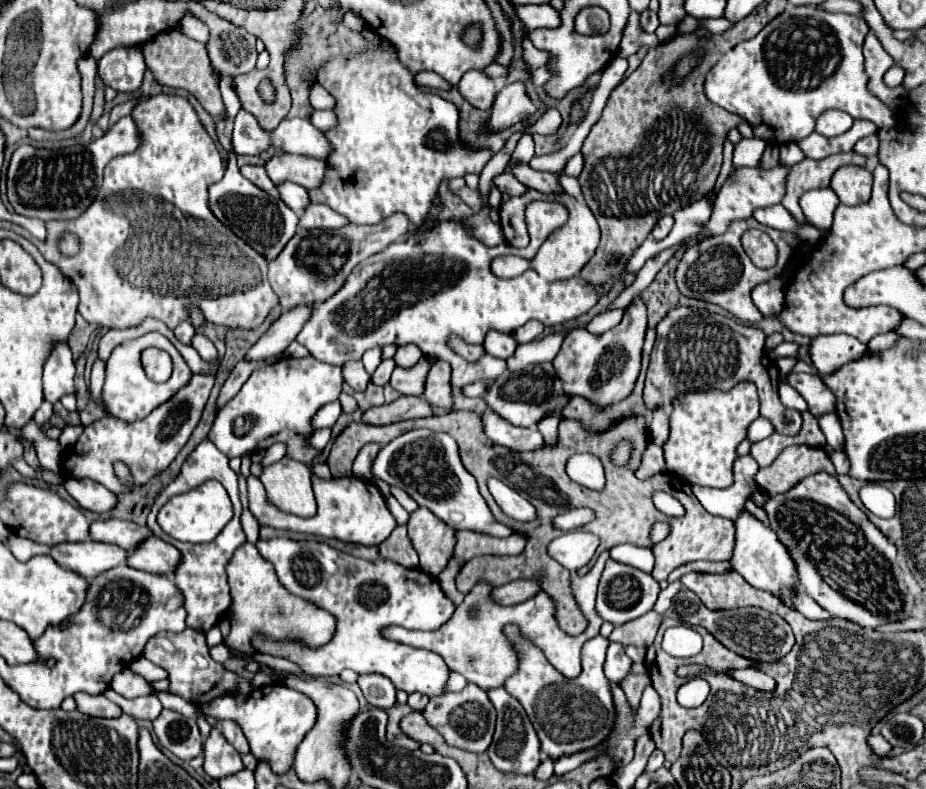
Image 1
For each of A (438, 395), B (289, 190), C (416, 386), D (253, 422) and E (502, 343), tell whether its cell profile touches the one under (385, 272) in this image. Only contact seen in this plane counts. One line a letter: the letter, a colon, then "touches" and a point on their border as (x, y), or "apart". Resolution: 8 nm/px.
A: touches (450, 370)
B: apart
C: touches (431, 357)
D: touches (324, 361)
E: touches (495, 330)

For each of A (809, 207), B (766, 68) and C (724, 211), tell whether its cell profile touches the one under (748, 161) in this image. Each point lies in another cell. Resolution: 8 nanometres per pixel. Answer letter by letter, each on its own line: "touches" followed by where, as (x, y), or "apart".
A: apart
B: touches (762, 139)
C: touches (747, 167)

